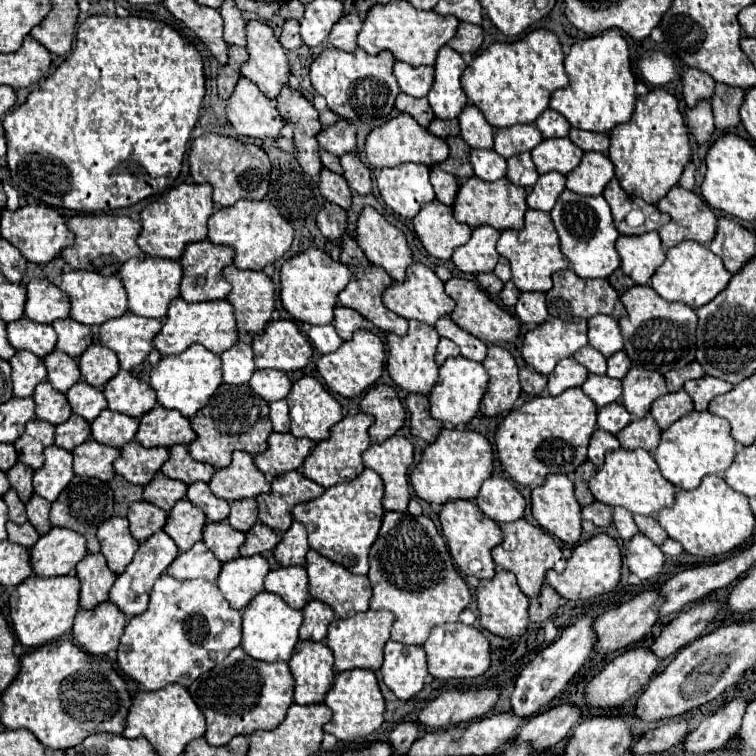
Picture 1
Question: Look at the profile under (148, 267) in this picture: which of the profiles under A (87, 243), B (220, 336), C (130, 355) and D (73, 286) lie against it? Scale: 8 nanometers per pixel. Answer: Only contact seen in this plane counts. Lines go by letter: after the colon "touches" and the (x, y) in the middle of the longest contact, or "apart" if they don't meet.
A: touches (130, 259)
B: touches (168, 306)
C: touches (145, 316)
D: touches (124, 290)

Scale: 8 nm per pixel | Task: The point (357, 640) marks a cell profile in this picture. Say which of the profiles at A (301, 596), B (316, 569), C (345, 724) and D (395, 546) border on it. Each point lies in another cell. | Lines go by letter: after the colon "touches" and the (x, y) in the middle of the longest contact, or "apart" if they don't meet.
A: apart
B: touches (351, 615)
C: touches (357, 668)
D: touches (391, 613)

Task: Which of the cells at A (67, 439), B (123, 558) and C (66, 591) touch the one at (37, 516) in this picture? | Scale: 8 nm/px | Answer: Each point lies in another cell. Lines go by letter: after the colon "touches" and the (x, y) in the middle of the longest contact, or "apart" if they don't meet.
A: apart
B: apart
C: apart

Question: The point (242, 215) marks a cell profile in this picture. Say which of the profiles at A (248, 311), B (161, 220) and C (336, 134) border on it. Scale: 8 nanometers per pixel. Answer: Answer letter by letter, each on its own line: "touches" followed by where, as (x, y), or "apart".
A: touches (246, 269)
B: touches (207, 224)
C: apart

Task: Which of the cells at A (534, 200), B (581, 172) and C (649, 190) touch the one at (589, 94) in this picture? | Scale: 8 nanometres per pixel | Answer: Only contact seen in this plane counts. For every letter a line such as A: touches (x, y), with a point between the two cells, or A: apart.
A: apart
B: apart
C: touches (629, 118)

